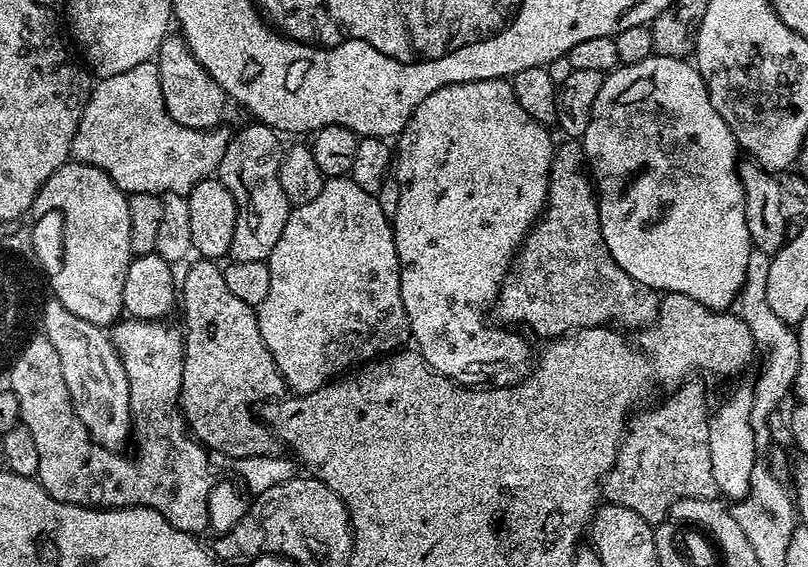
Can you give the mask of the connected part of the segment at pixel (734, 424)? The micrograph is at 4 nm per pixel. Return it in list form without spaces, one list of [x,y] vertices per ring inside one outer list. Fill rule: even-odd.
[[[751,387],[740,388],[720,409],[708,417],[710,426],[710,466],[714,469],[714,482],[717,493],[729,501],[743,500],[750,490],[750,474],[758,462],[754,426],[750,424],[752,409]]]

